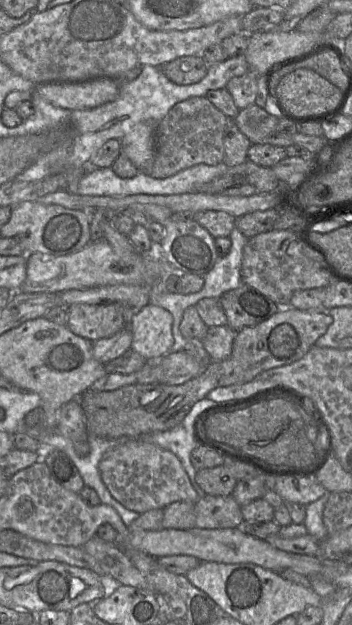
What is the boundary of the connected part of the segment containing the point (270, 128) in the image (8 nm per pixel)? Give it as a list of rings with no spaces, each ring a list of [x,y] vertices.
[[[255,103],[239,109],[233,119],[238,129],[252,144],[264,144],[263,139],[277,130],[279,119]]]

